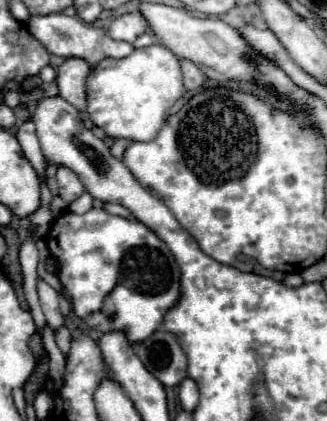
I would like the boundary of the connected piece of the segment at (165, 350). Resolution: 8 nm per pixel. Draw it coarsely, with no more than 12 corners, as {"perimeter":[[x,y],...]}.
{"perimeter":[[156,334],[134,354],[168,388],[186,378],[186,354],[174,334]]}

